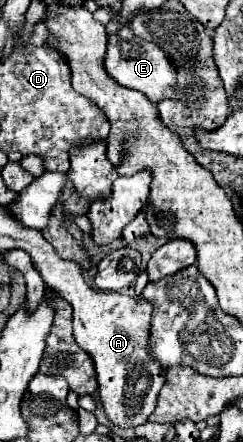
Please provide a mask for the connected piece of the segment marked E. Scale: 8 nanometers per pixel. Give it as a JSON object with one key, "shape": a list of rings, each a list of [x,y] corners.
{"shape":[[[122,26],[118,32],[108,36],[108,52],[104,58],[104,68],[106,72],[120,84],[130,90],[142,92],[150,102],[160,102],[162,98],[174,98],[176,88],[174,88],[174,66],[162,54],[162,50],[154,42],[138,40],[134,32],[128,26]]]}

